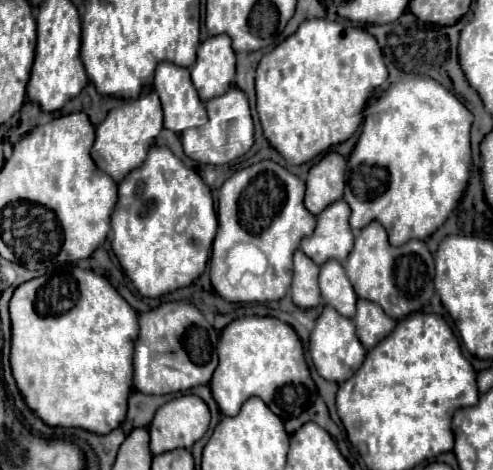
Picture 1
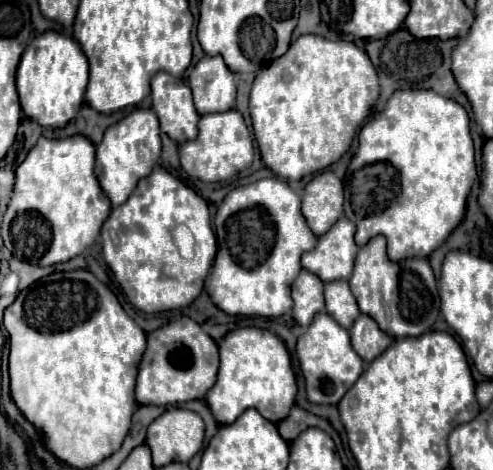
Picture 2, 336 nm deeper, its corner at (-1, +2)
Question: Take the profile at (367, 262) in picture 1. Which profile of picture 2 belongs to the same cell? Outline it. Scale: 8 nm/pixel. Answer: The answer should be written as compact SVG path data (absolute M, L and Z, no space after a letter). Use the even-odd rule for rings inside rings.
M377 235L359 249L355 267L349 279L351 293L357 299L361 313L373 317L391 337L415 337L431 331L439 319L437 279L425 257L413 257L403 263L393 263L385 253L385 237Z

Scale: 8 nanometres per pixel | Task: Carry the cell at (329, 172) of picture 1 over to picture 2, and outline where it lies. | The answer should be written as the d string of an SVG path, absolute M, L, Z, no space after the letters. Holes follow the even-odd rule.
M333 171L315 175L303 191L303 215L311 231L323 235L343 215L343 183Z

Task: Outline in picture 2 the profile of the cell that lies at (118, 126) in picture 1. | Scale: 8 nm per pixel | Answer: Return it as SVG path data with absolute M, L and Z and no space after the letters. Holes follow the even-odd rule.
M135 109L115 125L107 127L103 141L97 145L97 165L95 175L99 185L109 195L111 205L121 205L127 201L137 181L151 173L155 161L161 155L161 137L159 137L159 121L151 109Z

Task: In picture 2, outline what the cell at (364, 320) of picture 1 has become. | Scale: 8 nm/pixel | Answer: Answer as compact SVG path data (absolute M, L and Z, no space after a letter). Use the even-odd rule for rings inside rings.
M359 315L355 325L349 329L349 333L351 333L353 349L365 361L373 361L393 343L393 337L383 333L379 325L375 325L375 321L371 321L371 317L367 315Z

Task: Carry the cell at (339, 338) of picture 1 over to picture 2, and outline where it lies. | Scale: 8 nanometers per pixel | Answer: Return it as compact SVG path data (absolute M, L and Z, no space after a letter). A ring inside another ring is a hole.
M317 313L307 333L297 339L297 359L307 383L307 399L313 403L337 405L363 373L363 359L351 349L349 331L343 329L329 313Z

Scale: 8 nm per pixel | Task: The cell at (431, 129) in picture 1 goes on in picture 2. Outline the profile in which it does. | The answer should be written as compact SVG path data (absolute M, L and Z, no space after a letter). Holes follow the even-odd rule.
M399 89L391 95L391 99L387 101L385 109L381 111L381 115L373 117L369 123L365 123L361 127L359 133L359 149L353 155L347 175L345 175L345 189L347 189L347 201L345 201L345 215L355 223L357 231L355 231L355 241L357 245L365 245L371 237L375 235L385 235L387 239L387 253L391 261L403 261L409 257L429 257L431 251L435 251L439 245L445 243L445 239L449 237L449 233L459 225L459 221L465 215L467 195L471 191L473 179L477 177L477 167L475 167L475 157L473 157L473 139L469 133L469 115L467 111L453 99L447 99L439 93L435 93L433 89Z

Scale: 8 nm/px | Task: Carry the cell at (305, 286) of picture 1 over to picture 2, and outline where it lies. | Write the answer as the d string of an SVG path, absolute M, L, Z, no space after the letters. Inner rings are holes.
M301 269L293 283L293 319L299 325L309 325L315 313L325 311L323 301L323 281L311 271Z

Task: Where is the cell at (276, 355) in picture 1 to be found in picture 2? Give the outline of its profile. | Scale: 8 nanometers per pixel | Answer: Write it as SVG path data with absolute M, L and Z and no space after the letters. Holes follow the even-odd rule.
M243 327L219 341L221 367L217 383L207 391L205 401L221 425L233 423L245 409L255 407L265 419L279 423L289 417L297 395L297 381L285 343L269 329Z

